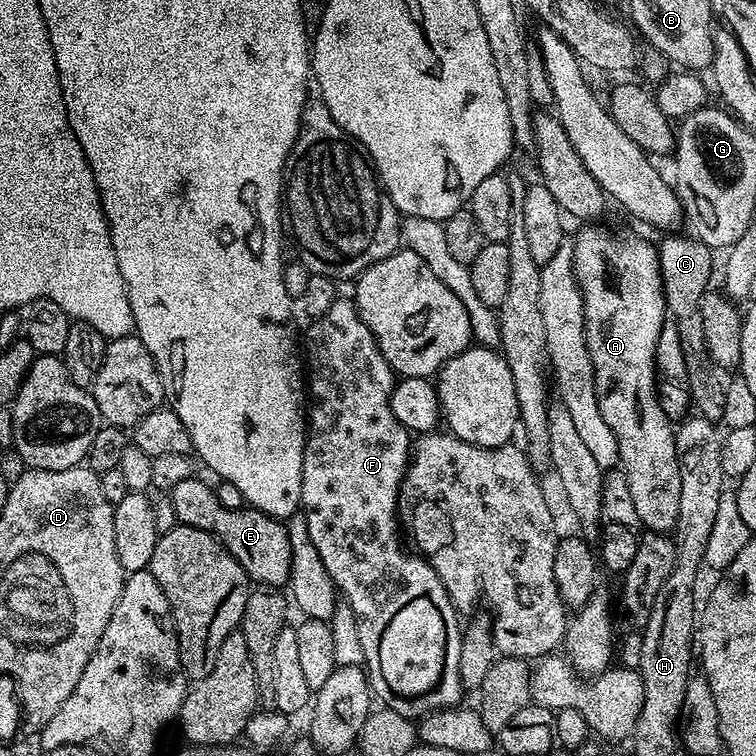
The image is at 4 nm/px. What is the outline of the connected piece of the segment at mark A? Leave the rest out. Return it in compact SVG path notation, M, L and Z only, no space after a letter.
M584 226L572 244L572 261L576 281L584 299L584 333L590 350L590 362L594 366L594 386L598 398L598 410L612 427L618 438L619 467L629 486L630 499L638 512L641 525L648 532L668 534L673 531L679 516L682 486L679 482L678 458L675 452L673 425L662 414L658 402L658 369L656 347L658 334L666 323L663 294L663 278L660 273L657 245L647 244L640 236L615 236L604 228Z

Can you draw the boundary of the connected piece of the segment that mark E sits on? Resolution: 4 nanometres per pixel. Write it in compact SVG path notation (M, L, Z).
M195 475L186 478L186 482L178 482L178 486L172 488L170 499L174 506L177 524L211 532L223 544L224 549L239 562L242 570L246 570L253 585L267 586L272 590L287 585L292 551L288 529L281 521L260 512L257 508L222 506L215 491L198 482Z

